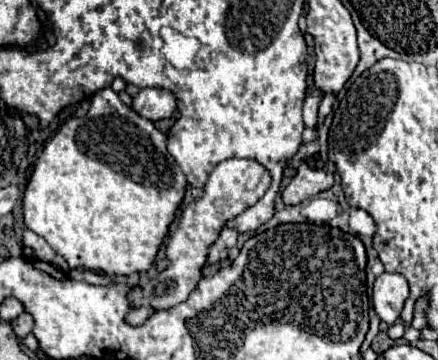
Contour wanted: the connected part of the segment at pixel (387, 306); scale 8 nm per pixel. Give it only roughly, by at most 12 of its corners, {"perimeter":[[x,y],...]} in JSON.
{"perimeter":[[383,272],[375,280],[373,306],[393,324],[409,298],[405,276]]}

